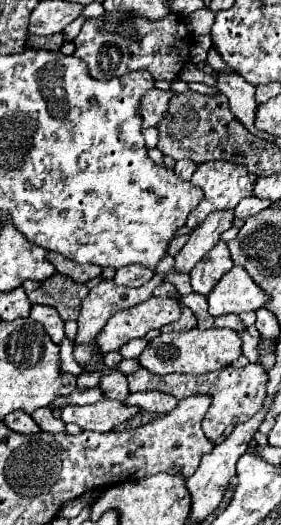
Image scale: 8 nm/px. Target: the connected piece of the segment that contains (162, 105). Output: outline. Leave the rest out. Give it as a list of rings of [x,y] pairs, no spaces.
[[[152,89],[144,95],[142,107],[140,107],[140,113],[142,113],[142,119],[144,119],[142,127],[156,127],[160,123],[160,119],[164,119],[172,95],[176,95],[172,89],[168,89],[168,91]]]

